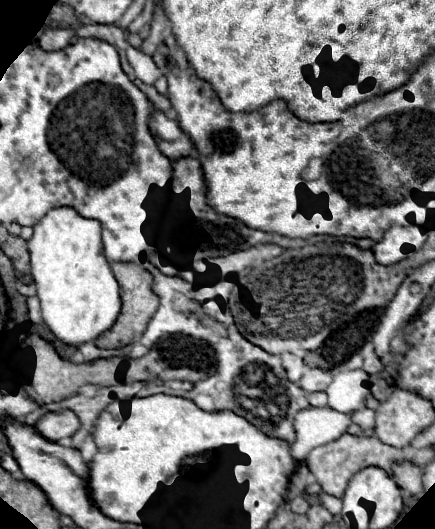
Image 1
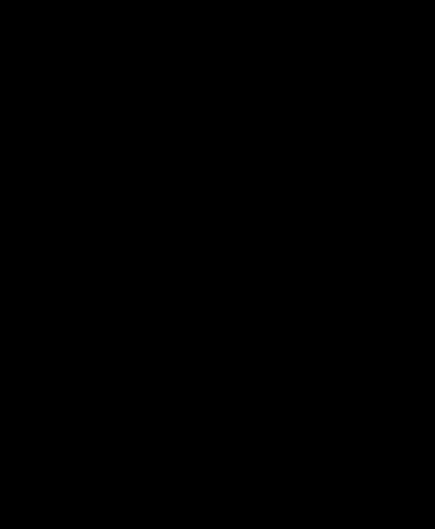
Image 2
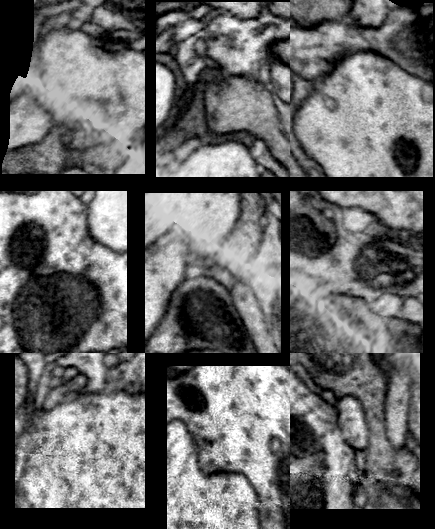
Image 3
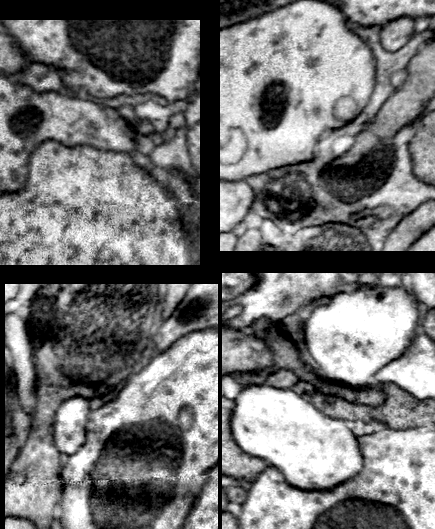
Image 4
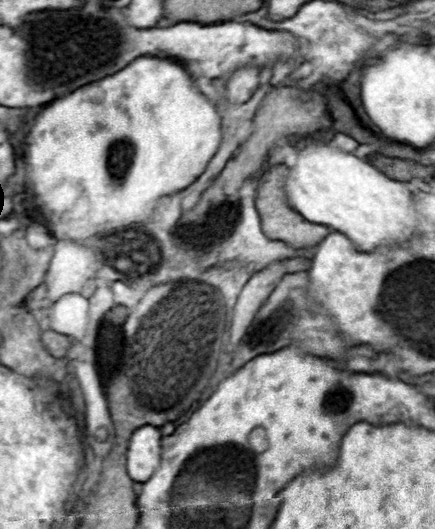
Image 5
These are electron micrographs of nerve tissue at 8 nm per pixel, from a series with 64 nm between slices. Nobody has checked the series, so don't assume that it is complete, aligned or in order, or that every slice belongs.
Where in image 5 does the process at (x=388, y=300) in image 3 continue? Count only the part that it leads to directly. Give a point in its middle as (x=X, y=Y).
(x=124, y=296)

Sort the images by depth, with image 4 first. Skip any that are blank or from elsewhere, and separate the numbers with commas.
4, 5, 1, 3

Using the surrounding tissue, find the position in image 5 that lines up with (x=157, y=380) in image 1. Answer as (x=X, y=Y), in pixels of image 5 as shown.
(x=210, y=183)

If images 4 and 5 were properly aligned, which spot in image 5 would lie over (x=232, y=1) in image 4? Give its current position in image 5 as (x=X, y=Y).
(x=73, y=65)

